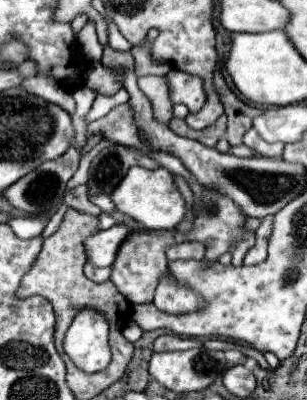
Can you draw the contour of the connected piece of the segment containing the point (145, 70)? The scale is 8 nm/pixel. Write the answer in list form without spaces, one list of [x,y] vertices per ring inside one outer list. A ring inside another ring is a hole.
[[[135,46],[131,50],[133,54],[133,60],[135,60],[135,74],[137,78],[141,76],[149,76],[149,74],[157,74],[157,76],[163,76],[171,70],[171,66],[157,66],[151,62],[149,58],[149,50],[145,50],[145,46]]]

